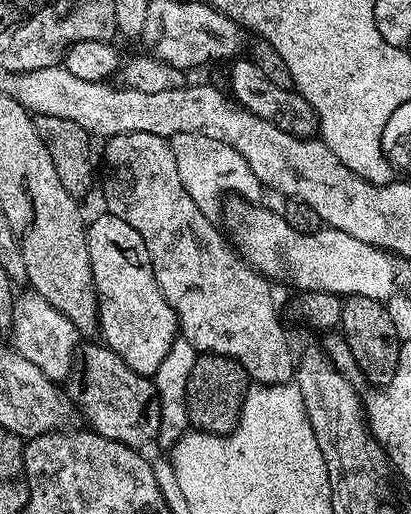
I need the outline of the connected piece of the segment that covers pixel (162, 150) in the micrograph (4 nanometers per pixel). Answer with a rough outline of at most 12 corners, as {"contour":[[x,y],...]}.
{"contour":[[111,136],[107,214],[142,233],[197,352],[294,375],[273,284],[186,193],[171,142]]}

